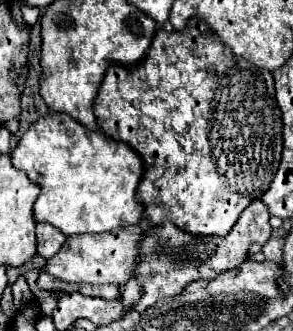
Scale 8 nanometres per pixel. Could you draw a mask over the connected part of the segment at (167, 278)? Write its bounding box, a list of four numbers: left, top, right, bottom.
[135,200,271,310]

